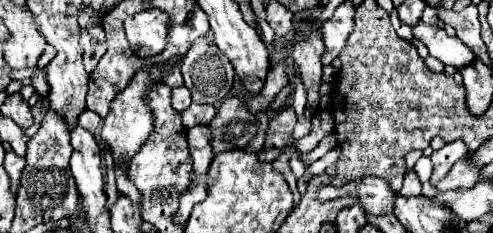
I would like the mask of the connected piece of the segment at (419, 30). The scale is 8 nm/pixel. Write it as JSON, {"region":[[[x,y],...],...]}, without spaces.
{"region":[[[419,21],[413,27],[413,35],[415,39],[423,41],[425,47],[429,49],[429,55],[439,59],[443,65],[453,65],[455,69],[461,69],[477,61],[477,55],[457,37],[449,37],[445,29]]]}

